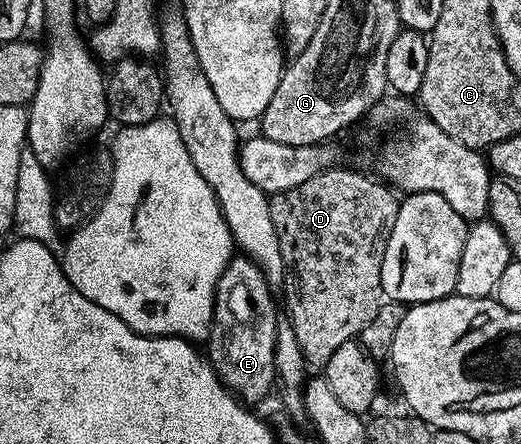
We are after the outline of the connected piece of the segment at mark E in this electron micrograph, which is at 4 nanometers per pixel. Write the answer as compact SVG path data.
M245 256L231 257L214 293L214 321L210 324L208 361L231 393L245 405L257 406L275 387L275 332L280 315L274 308L272 287L264 272Z

